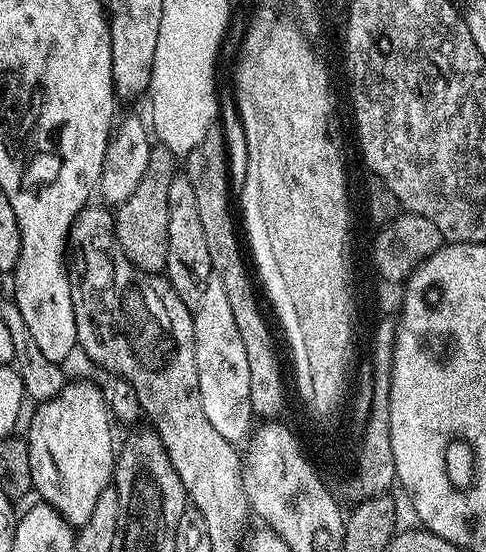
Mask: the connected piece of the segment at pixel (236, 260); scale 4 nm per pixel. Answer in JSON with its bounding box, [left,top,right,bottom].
[186,124,284,419]

